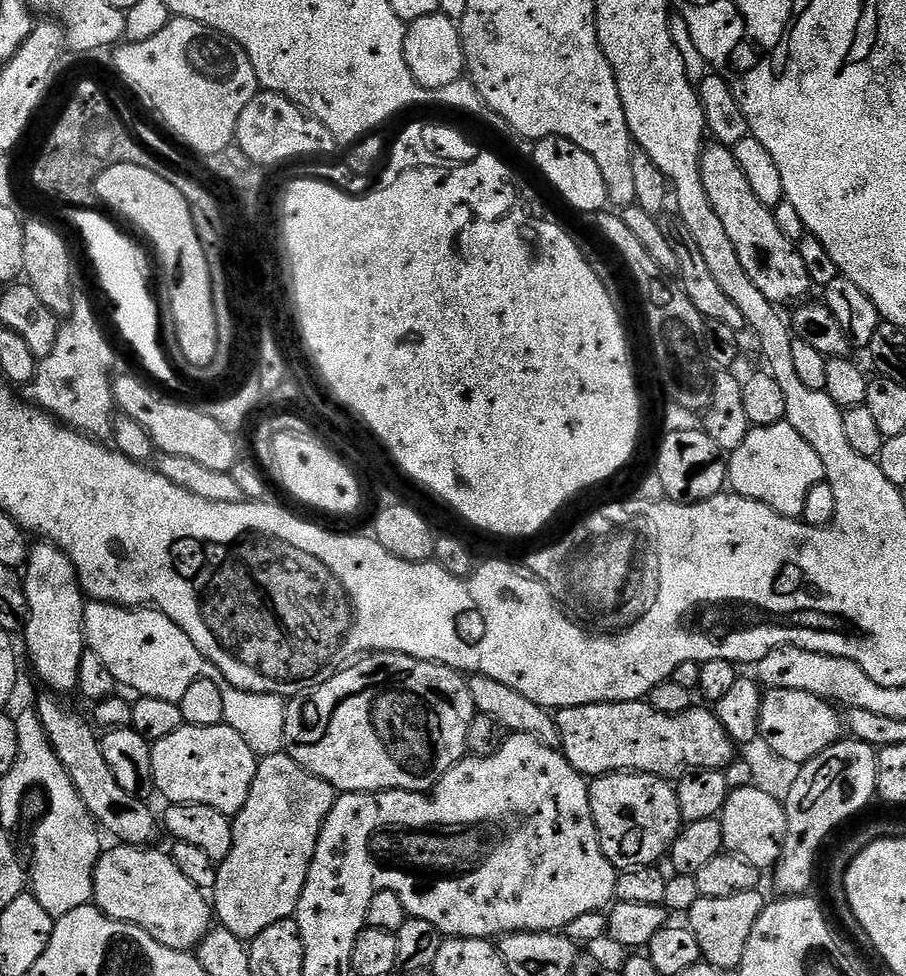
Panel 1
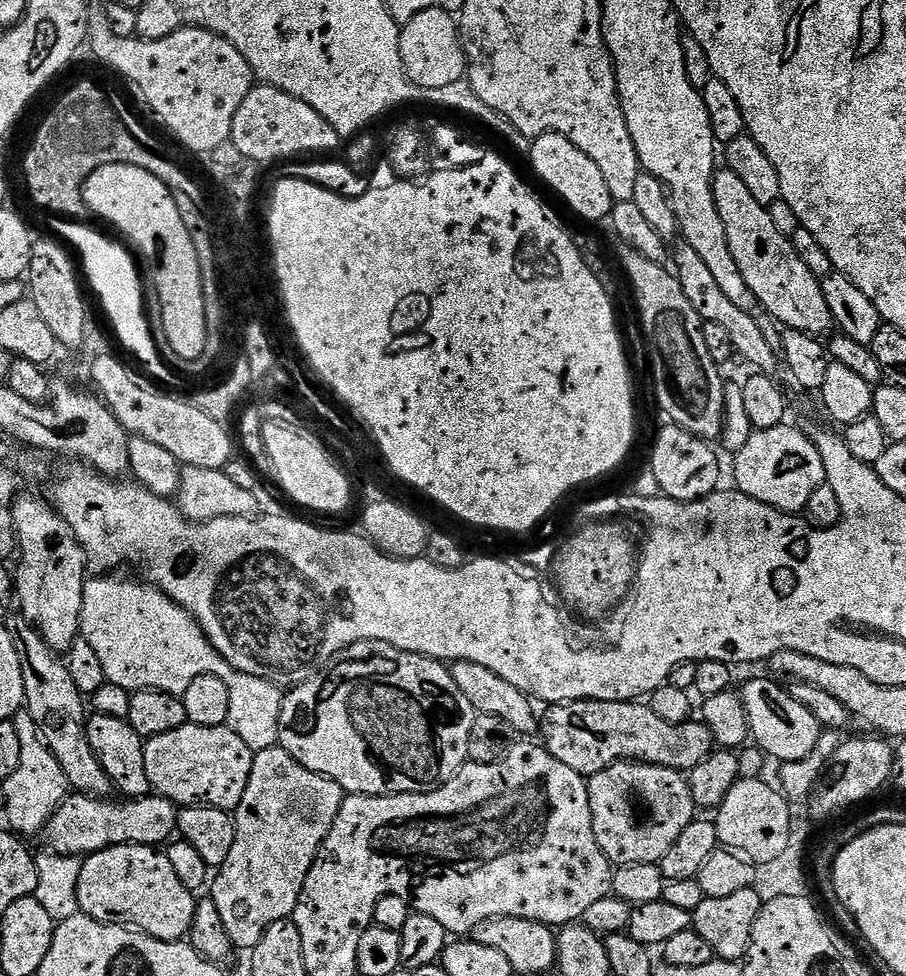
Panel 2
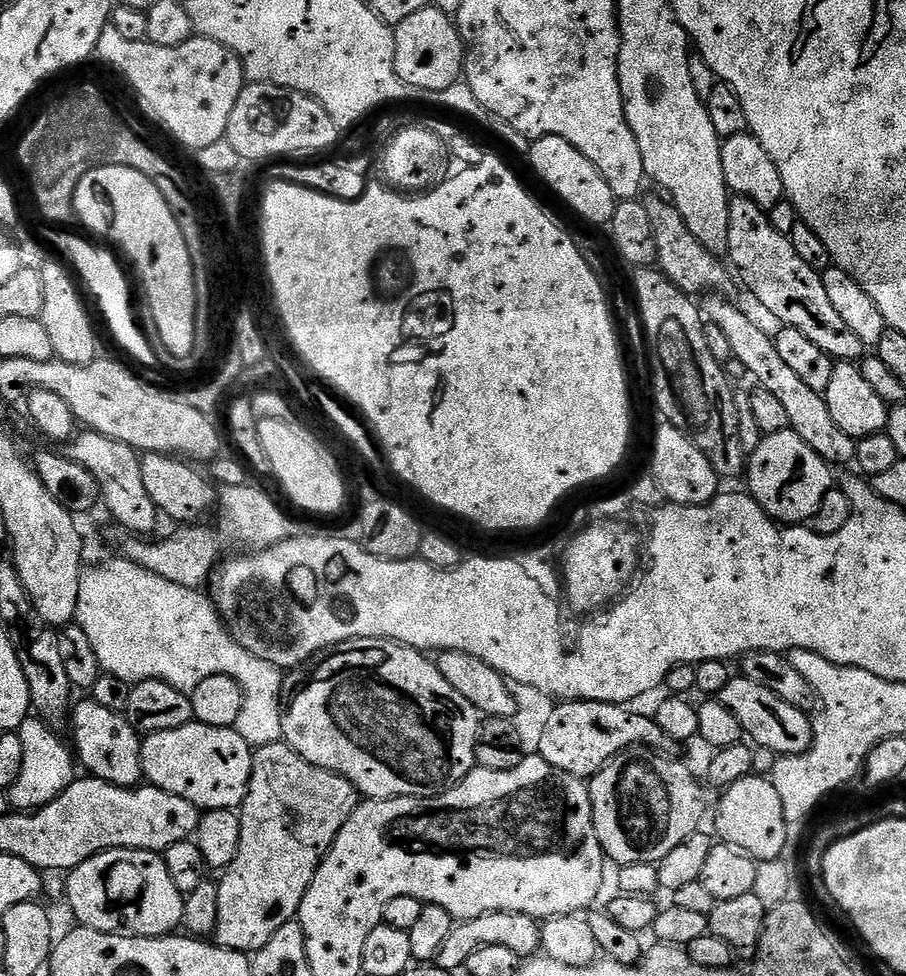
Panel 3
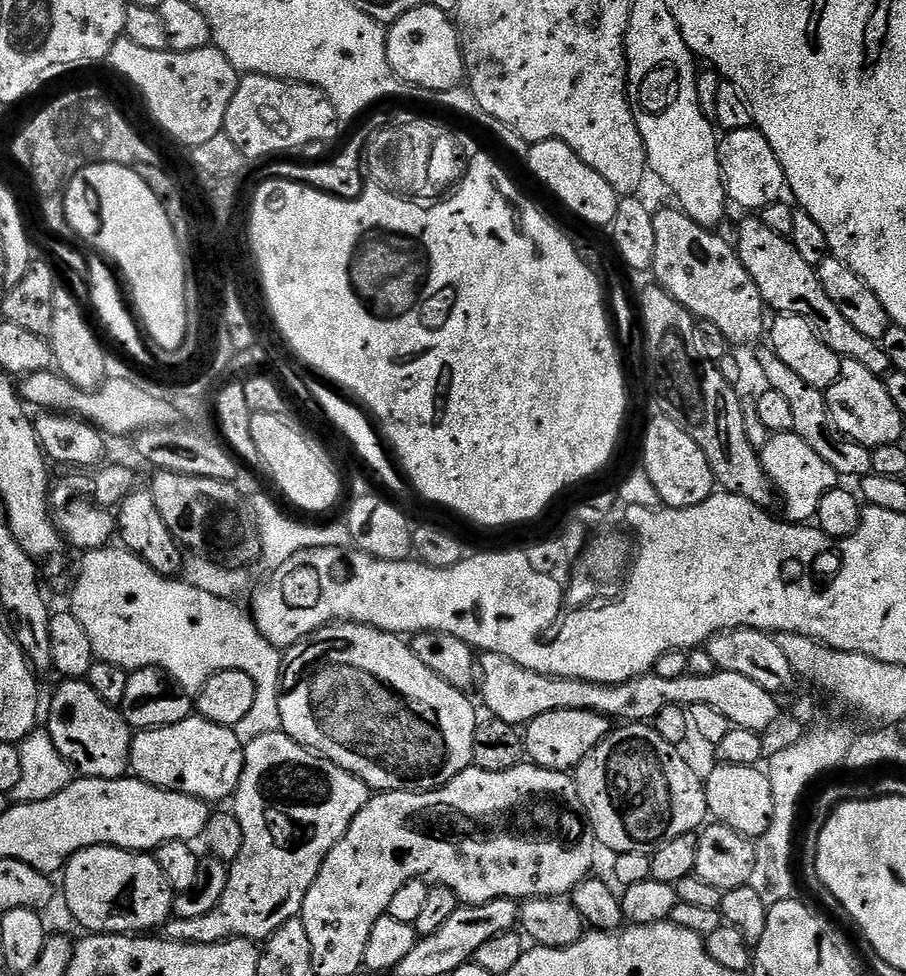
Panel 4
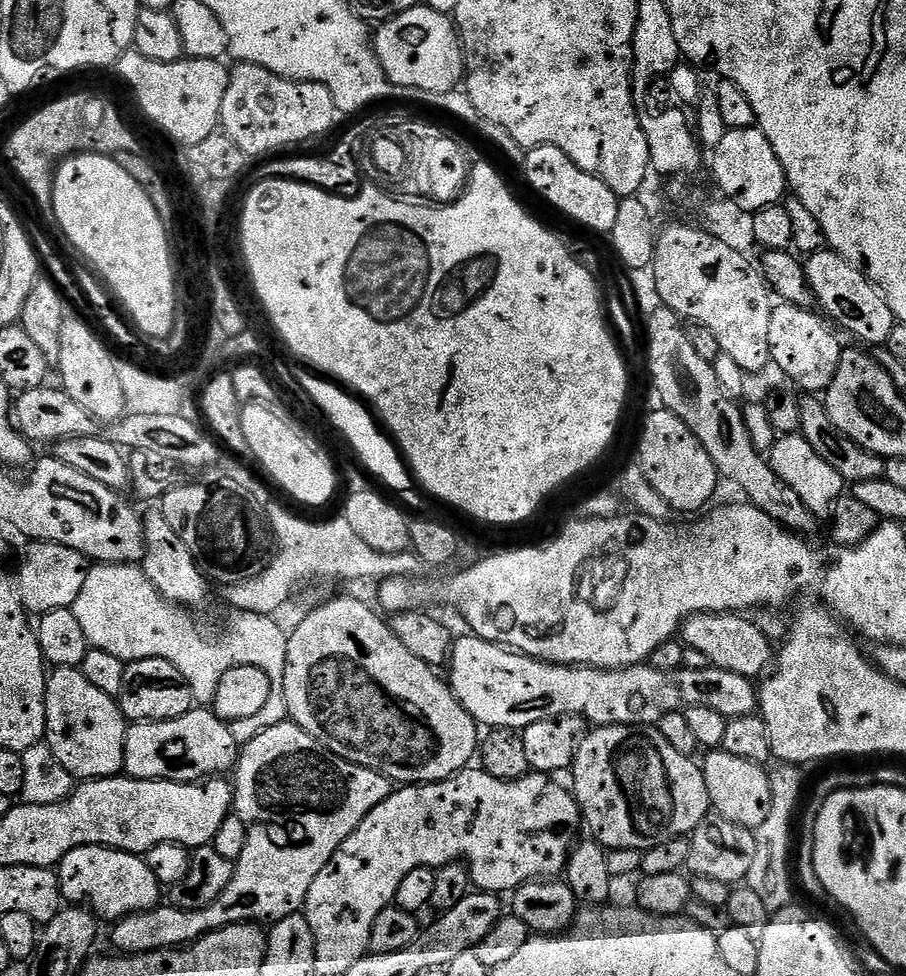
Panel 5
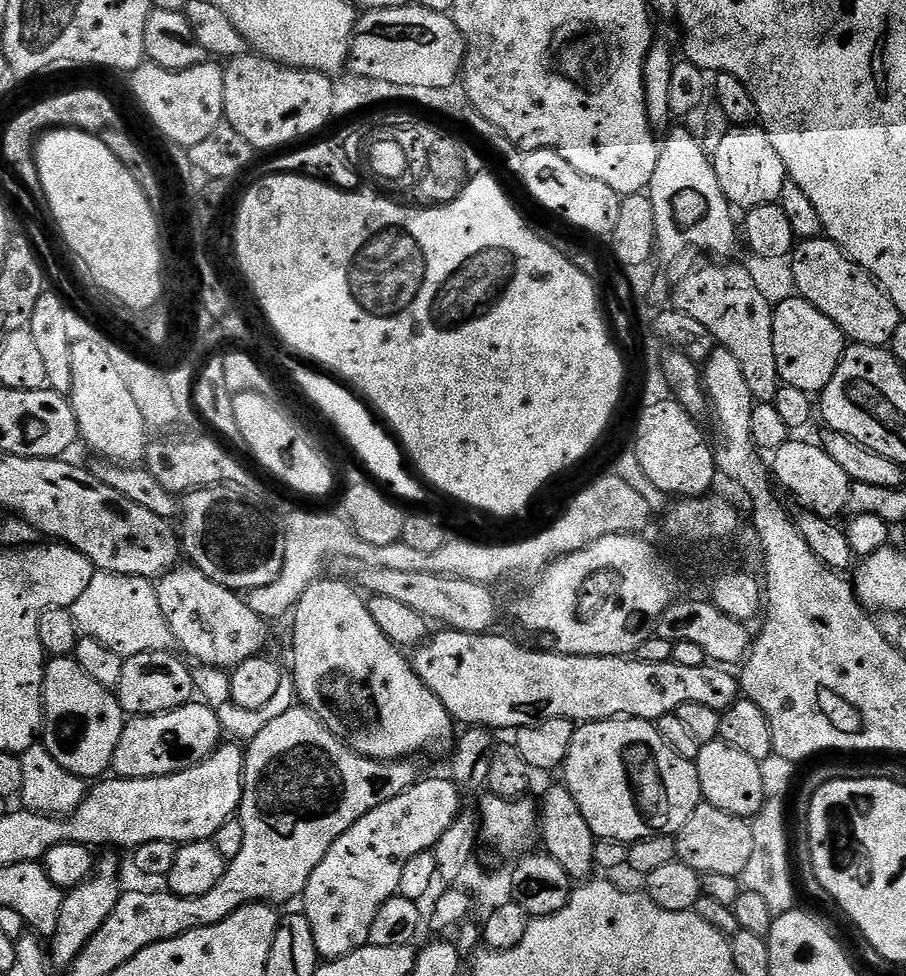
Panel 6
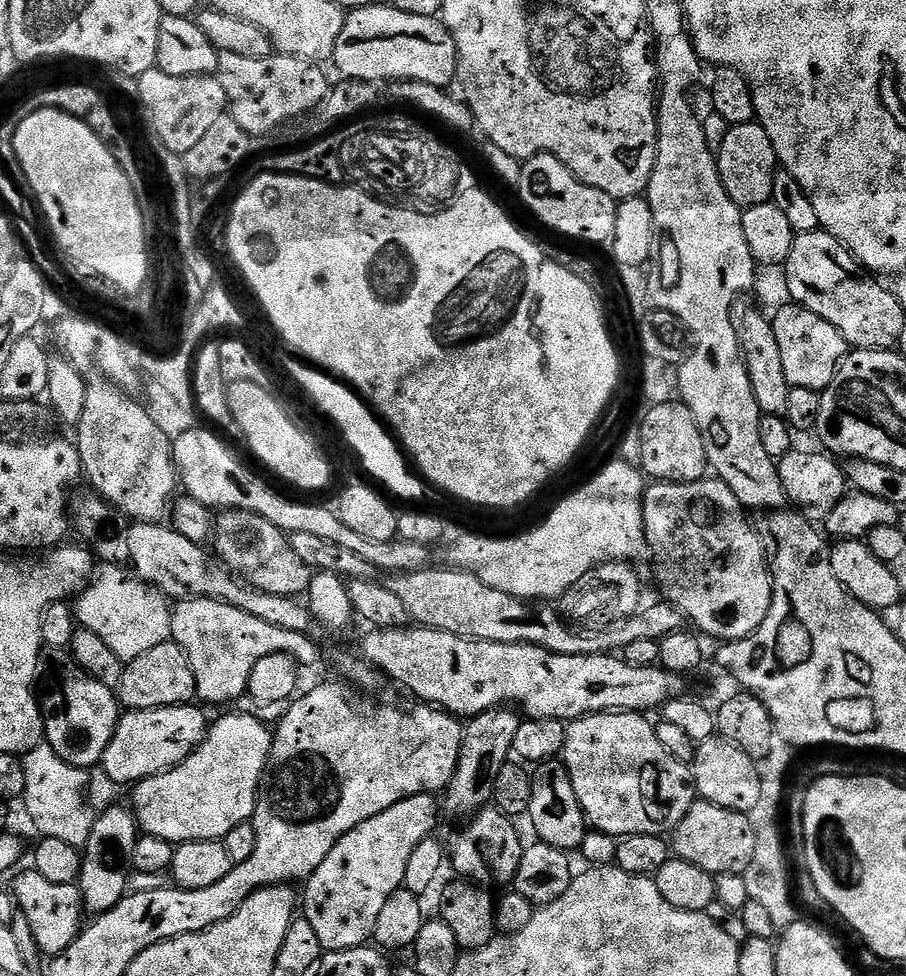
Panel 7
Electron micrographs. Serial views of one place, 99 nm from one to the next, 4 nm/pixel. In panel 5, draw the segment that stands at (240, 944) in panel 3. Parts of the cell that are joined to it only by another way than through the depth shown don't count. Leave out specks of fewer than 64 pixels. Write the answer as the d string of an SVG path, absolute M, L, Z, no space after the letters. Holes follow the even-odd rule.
M291 722L283 724L275 724L266 730L259 732L254 739L247 741L243 745L242 751L239 753L238 759L234 765L234 814L238 818L242 818L242 822L246 822L246 850L242 850L242 854L234 861L236 869L230 878L230 886L226 886L226 890L222 890L222 894L218 894L218 898L214 898L214 902L210 902L210 906L206 906L202 910L190 910L183 912L171 906L157 906L146 910L145 912L135 912L129 916L124 916L121 920L115 921L111 925L112 928L112 944L117 953L127 954L129 956L140 956L143 952L158 952L161 950L180 950L185 946L191 945L193 942L201 940L203 936L208 936L212 932L216 932L219 928L225 928L231 924L250 924L253 922L275 922L286 918L290 914L301 911L306 902L306 894L310 894L310 886L314 886L314 878L318 878L318 874L322 874L322 866L326 866L326 862L330 862L330 858L338 850L338 846L342 846L342 842L346 842L346 838L350 838L350 834L354 834L354 830L362 822L362 818L366 818L366 814L370 814L370 810L374 810L374 806L378 806L384 799L394 790L393 781L386 779L382 774L378 774L369 768L363 768L357 764L346 762L342 758L338 758L330 750L323 748L314 738L310 738L310 734L306 734L306 730L302 730L298 725Z

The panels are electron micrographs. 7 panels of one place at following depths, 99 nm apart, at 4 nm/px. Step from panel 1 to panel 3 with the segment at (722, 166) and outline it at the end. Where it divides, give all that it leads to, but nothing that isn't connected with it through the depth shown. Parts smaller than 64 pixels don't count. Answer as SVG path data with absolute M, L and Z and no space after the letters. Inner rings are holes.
M733 195L728 202L728 209L730 210L730 242L728 243L728 250L726 253L727 259L730 261L732 259L731 267L734 269L736 267L736 272L740 275L740 280L748 288L749 292L758 300L759 304L772 316L780 320L780 324L789 328L797 328L802 331L802 334L806 334L811 341L817 343L822 350L825 350L826 353L830 354L835 361L838 362L856 362L859 361L866 352L866 345L862 342L860 338L851 332L851 329L847 327L846 322L839 317L839 313L836 313L834 306L831 305L830 298L827 297L826 288L824 284L824 277L821 273L816 272L810 266L806 266L806 262L802 262L802 257L799 256L798 250L794 250L791 239L784 236L778 230L774 230L774 226L770 222L768 217L768 212L765 209L758 207L754 202L750 202L750 198L742 198L738 195Z

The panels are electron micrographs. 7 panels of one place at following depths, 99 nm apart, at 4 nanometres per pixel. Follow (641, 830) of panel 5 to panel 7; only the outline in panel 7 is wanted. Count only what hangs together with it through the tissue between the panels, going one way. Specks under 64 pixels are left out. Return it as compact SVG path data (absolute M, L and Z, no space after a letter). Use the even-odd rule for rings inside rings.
M596 712L567 725L562 759L568 767L570 782L574 782L574 794L578 794L587 823L597 832L617 838L634 834L664 836L675 830L698 799L691 767L679 761L659 741L653 721L648 718L638 712Z

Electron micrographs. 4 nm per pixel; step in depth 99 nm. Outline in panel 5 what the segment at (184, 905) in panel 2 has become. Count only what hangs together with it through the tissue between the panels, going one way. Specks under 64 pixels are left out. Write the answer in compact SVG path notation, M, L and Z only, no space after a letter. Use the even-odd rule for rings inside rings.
M87 844L70 850L70 854L60 860L58 875L61 897L69 905L91 910L101 921L115 922L135 912L145 912L157 907L162 900L158 878L151 873L147 859L135 852Z

